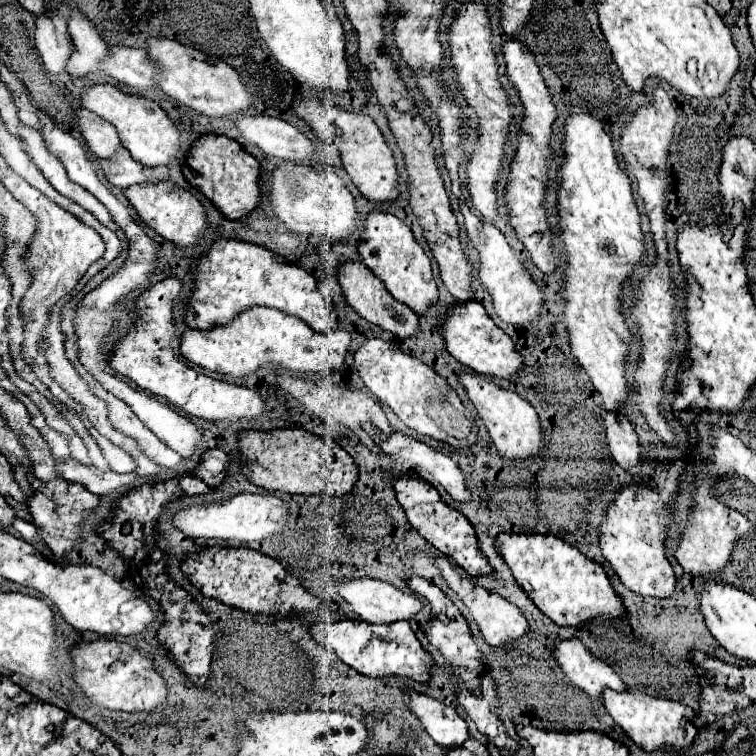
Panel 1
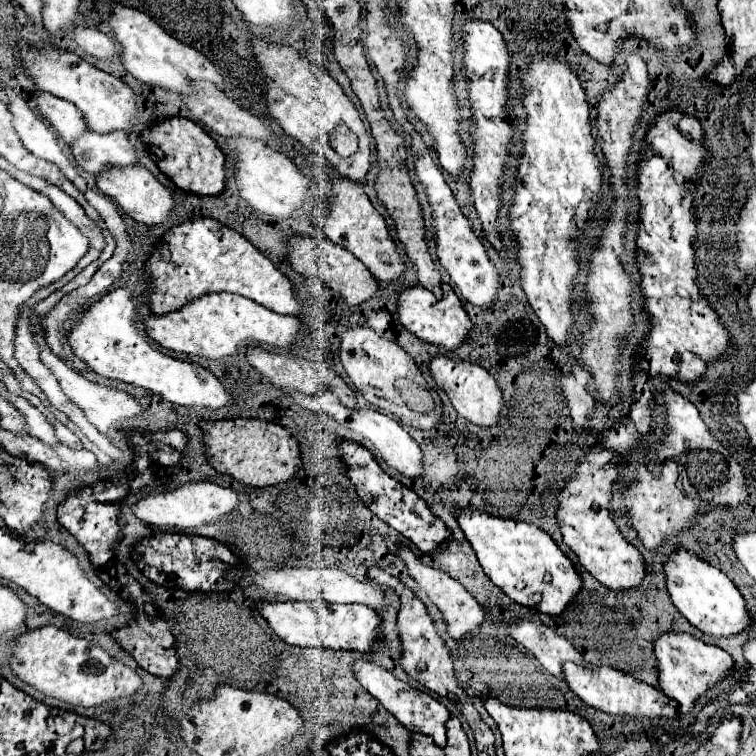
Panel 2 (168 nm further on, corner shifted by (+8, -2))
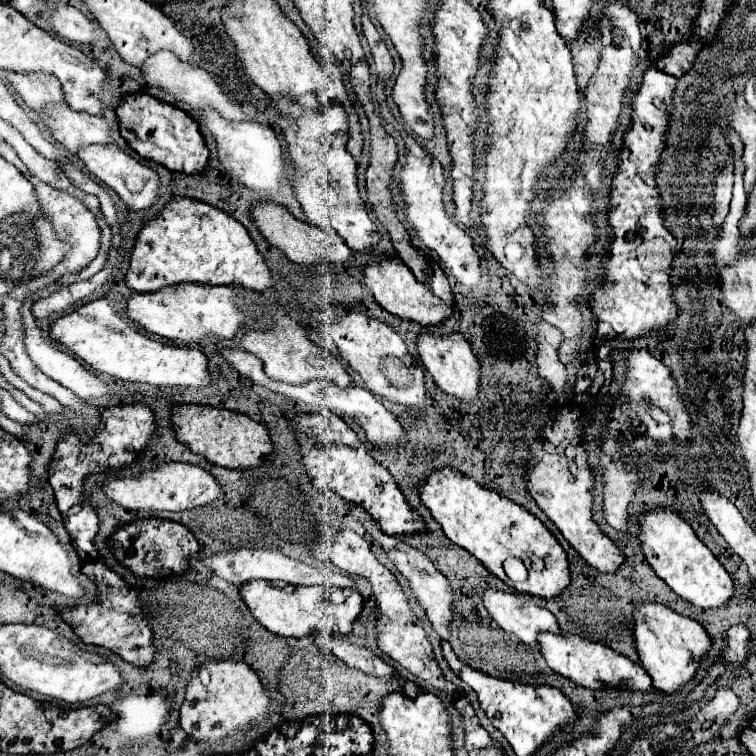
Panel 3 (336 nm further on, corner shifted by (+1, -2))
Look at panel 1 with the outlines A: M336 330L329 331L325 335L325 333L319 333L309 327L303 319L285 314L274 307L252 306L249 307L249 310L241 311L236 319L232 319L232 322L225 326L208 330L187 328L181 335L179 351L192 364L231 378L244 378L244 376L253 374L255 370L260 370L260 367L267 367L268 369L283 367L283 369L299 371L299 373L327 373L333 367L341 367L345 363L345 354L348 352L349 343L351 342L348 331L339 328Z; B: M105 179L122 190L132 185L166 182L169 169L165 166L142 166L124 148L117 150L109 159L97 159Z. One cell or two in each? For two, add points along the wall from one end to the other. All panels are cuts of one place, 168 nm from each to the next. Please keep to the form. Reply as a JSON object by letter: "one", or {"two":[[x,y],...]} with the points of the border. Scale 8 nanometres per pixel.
{"A":"one","B":"one"}

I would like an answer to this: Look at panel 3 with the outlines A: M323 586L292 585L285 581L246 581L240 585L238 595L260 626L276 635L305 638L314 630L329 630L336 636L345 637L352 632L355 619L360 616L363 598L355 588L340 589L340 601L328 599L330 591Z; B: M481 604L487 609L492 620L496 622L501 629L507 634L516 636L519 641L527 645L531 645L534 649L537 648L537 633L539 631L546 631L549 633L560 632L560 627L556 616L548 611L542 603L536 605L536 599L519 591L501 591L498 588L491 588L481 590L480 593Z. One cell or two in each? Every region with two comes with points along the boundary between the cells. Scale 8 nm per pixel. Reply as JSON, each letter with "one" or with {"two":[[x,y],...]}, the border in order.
{"A":"one","B":"one"}

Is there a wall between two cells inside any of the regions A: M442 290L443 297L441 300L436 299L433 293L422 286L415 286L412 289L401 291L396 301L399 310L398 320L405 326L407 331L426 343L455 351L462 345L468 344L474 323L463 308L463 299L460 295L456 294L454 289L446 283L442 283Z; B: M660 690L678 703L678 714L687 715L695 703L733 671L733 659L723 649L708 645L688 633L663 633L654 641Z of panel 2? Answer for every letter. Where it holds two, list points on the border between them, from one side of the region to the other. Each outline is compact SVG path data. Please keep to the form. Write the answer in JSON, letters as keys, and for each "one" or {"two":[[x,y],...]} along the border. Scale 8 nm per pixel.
{"A":"one","B":"one"}

